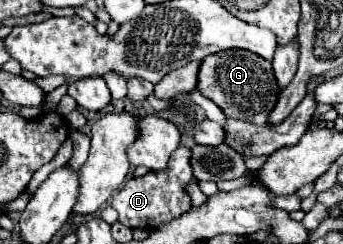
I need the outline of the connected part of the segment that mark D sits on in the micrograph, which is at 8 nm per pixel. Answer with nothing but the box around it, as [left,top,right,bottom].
[111,145,199,227]

